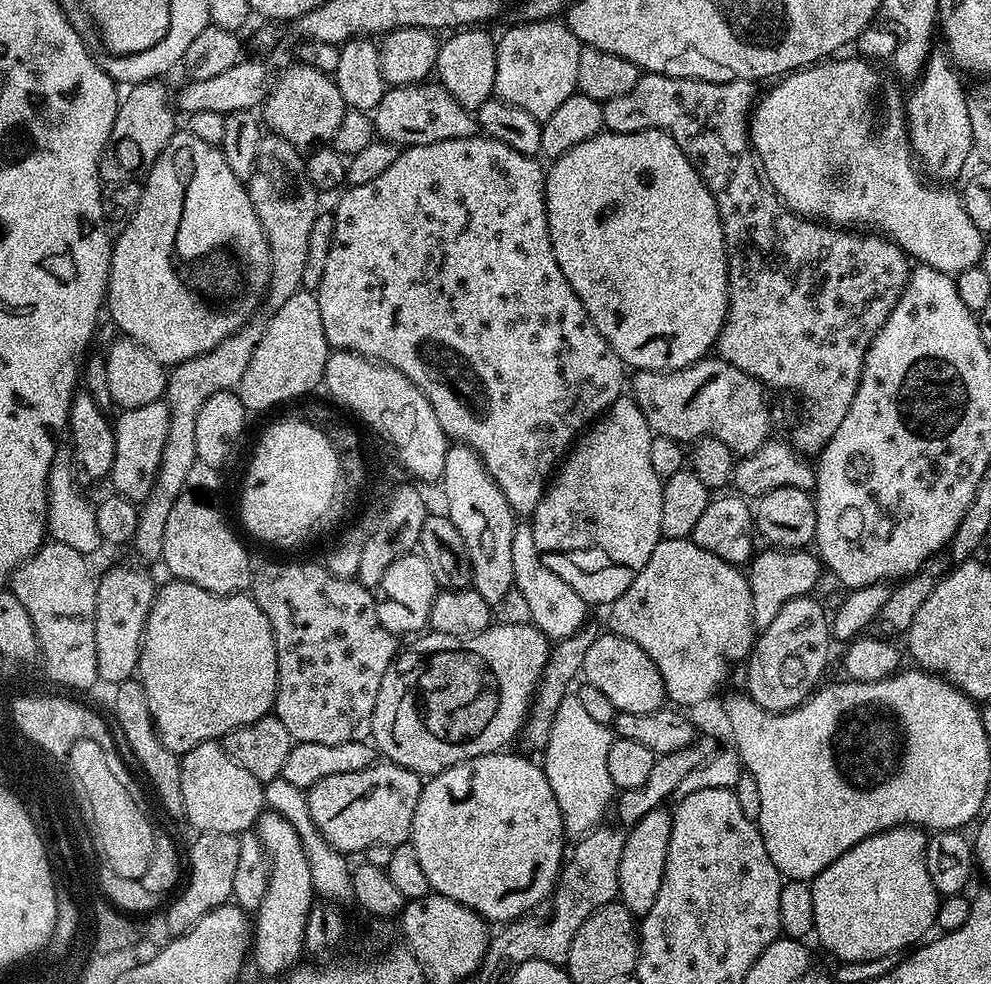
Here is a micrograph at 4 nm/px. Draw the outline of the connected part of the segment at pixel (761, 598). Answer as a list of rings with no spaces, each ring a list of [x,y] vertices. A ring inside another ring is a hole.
[[[769,547],[767,551],[757,551],[746,568],[752,599],[752,626],[756,630],[770,626],[770,622],[774,622],[786,602],[815,593],[816,583],[820,580],[820,572],[822,573],[821,561],[811,551],[773,547]]]

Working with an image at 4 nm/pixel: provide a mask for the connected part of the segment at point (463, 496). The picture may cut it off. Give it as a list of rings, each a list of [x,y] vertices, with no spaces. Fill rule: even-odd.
[[[453,443],[446,454],[446,466],[442,477],[444,484],[444,504],[446,514],[454,526],[458,526],[458,534],[462,534],[462,542],[468,551],[468,562],[471,565],[471,587],[489,606],[496,606],[499,600],[513,591],[512,575],[514,566],[510,558],[512,535],[518,520],[512,507],[506,502],[506,494],[498,490],[494,478],[480,461],[480,455],[465,444]]]

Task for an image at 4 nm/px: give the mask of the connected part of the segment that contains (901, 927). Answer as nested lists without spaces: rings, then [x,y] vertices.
[[[915,826],[890,828],[858,842],[811,881],[814,898],[814,936],[824,943],[826,951],[837,956],[837,961],[849,964],[895,956],[903,953],[903,948],[911,949],[919,945],[929,935],[927,932],[933,931],[938,893],[926,870],[924,850],[927,847],[928,836],[921,829]]]

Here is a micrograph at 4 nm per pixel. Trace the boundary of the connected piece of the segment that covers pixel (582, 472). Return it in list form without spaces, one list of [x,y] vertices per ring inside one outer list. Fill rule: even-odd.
[[[620,395],[608,411],[575,441],[570,455],[555,473],[550,487],[530,517],[534,546],[538,546],[542,562],[568,583],[589,606],[613,604],[630,586],[630,582],[634,582],[642,566],[650,562],[650,554],[654,554],[654,546],[658,546],[662,538],[664,485],[662,477],[654,474],[654,465],[650,462],[653,439],[652,428],[646,422],[638,402],[631,395]]]

